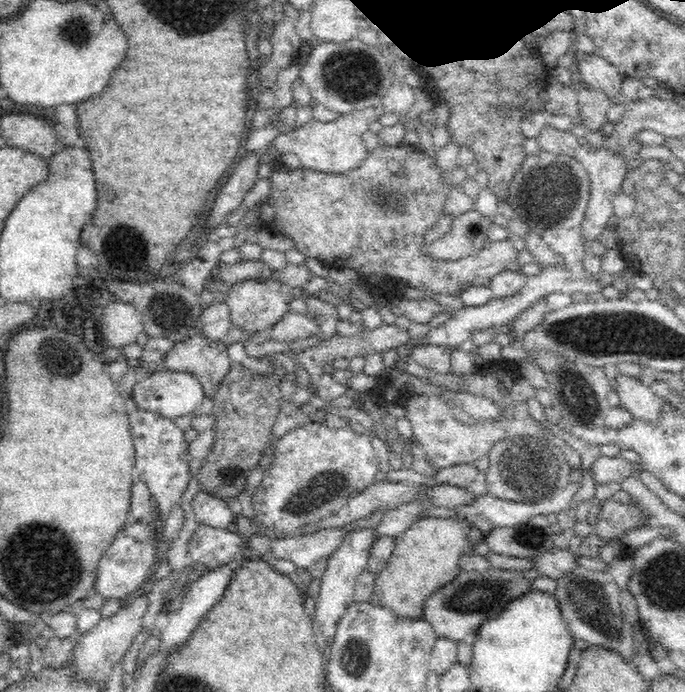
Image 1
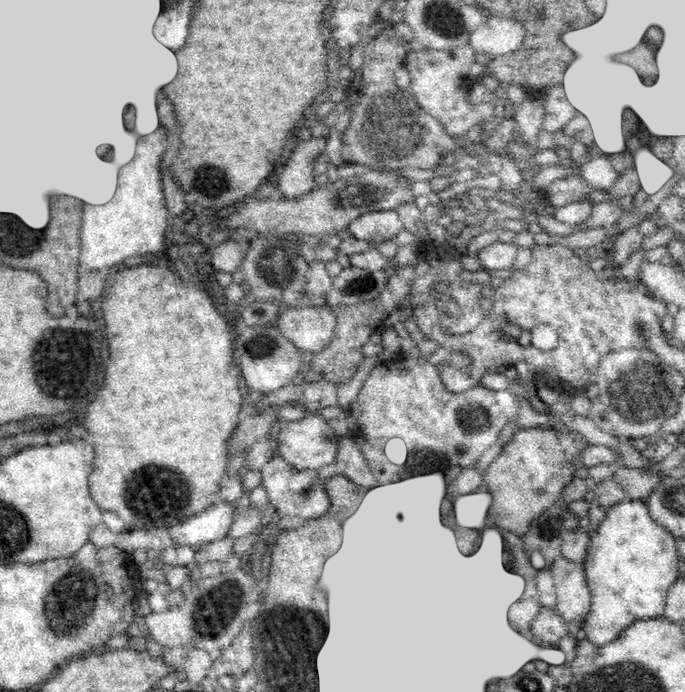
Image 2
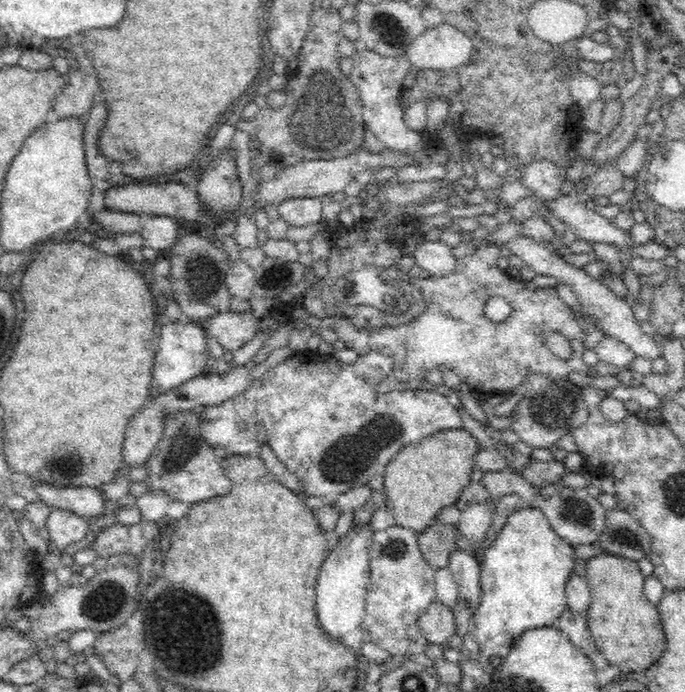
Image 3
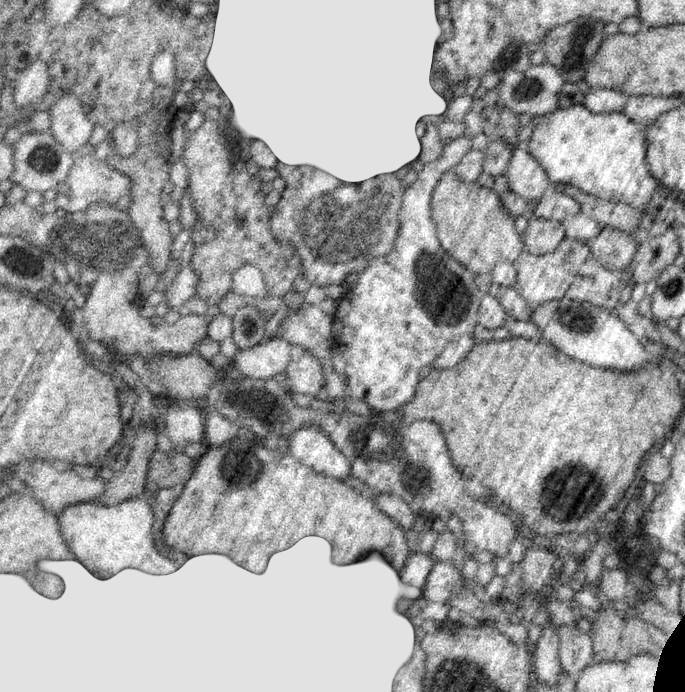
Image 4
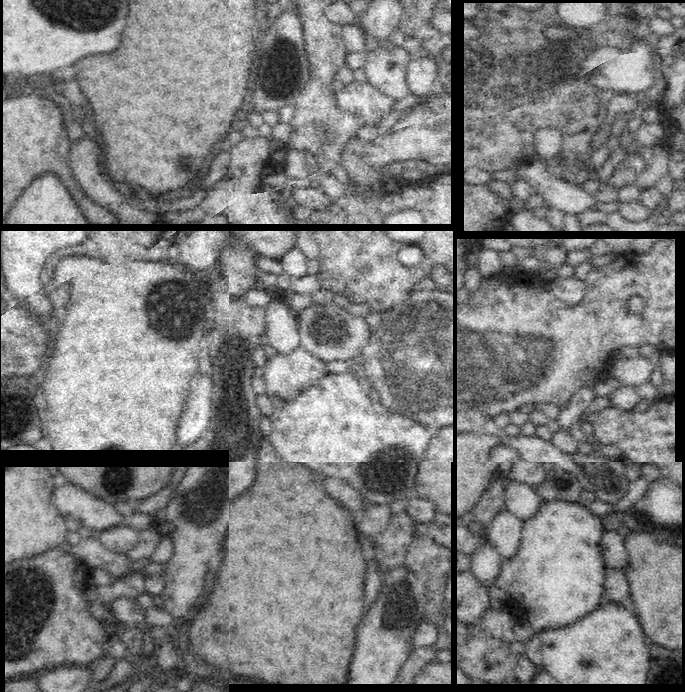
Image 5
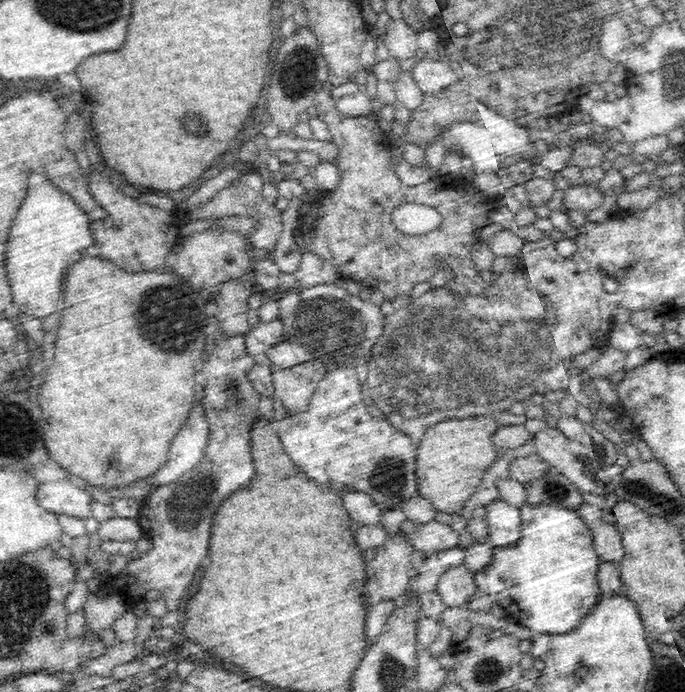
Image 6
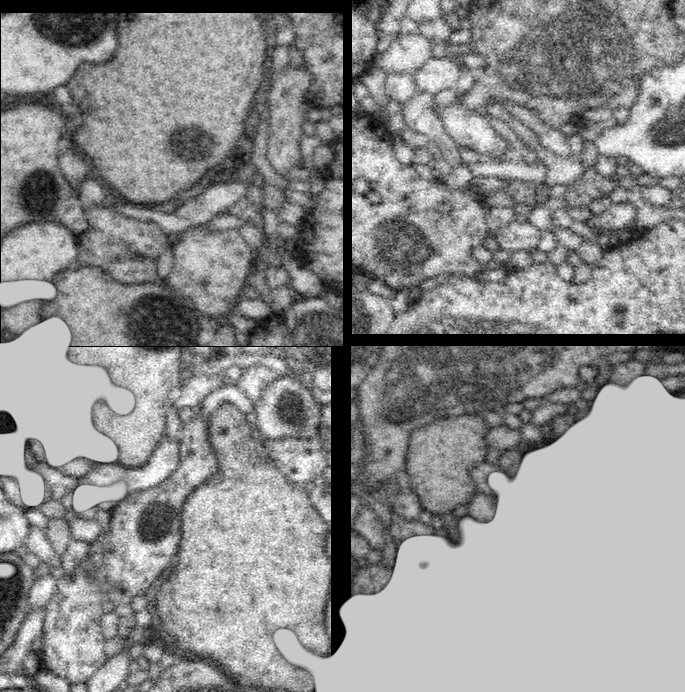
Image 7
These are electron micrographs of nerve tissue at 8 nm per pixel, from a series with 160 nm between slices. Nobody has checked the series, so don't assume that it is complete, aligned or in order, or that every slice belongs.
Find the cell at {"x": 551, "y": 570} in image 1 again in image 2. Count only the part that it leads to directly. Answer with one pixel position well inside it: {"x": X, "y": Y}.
{"x": 637, "y": 483}

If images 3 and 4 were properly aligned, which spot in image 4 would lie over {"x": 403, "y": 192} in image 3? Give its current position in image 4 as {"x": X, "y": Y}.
{"x": 196, "y": 181}

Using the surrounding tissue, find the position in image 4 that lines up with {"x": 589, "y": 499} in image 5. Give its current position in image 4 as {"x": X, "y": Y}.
{"x": 534, "y": 117}

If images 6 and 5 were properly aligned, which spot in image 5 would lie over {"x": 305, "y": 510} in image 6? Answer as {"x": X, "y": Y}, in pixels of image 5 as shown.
{"x": 298, "y": 502}

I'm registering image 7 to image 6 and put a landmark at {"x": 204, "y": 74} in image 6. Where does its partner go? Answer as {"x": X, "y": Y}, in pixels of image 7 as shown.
{"x": 201, "y": 90}

